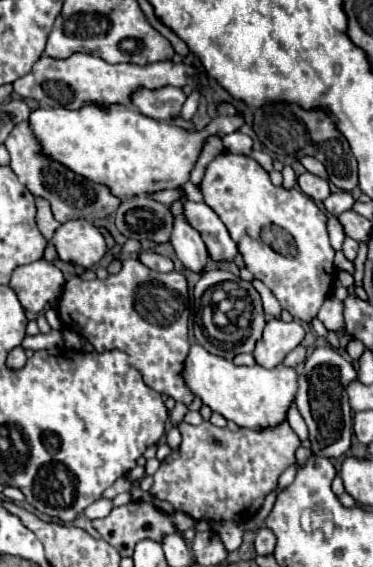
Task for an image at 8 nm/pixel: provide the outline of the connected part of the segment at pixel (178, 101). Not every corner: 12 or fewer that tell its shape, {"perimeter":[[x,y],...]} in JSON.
{"perimeter":[[139,87],[131,105],[157,121],[177,117],[185,93]]}

